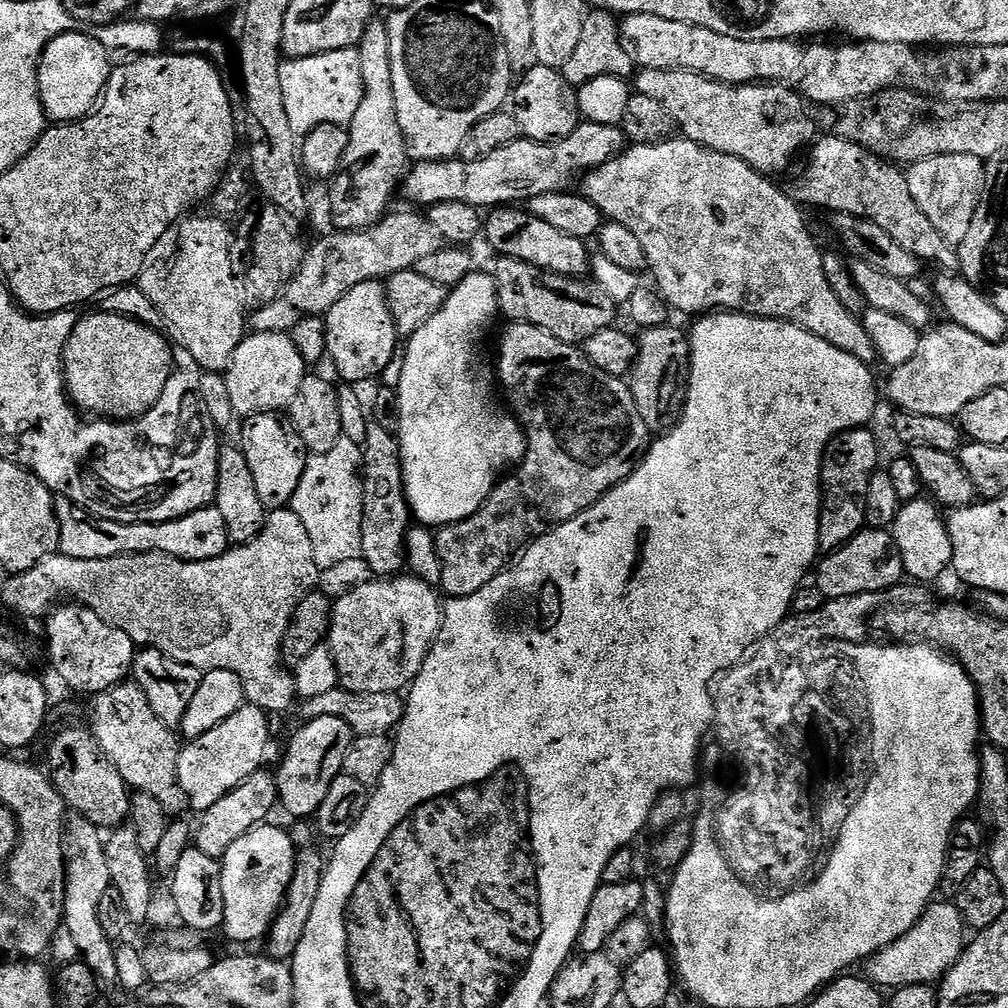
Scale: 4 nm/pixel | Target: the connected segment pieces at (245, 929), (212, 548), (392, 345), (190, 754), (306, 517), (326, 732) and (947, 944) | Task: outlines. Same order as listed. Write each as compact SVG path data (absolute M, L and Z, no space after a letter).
M265 822L258 828L251 828L226 854L222 857L220 873L222 874L222 902L224 903L224 927L226 934L232 940L240 944L248 944L251 940L263 941L272 926L272 920L280 911L284 903L284 895L288 893L288 887L292 881L292 875L296 869L298 855L297 845L293 844L291 835L280 828L275 828L272 822Z
M55 497L56 518L60 531L59 555L70 558L112 558L127 552L165 552L183 560L209 560L218 558L230 547L226 522L214 506L194 510L177 520L157 524L123 524L111 520L111 515L93 515L82 503L68 497Z
M378 280L362 282L354 286L335 302L324 316L326 342L328 343L327 359L332 360L338 375L349 385L361 382L362 379L383 377L394 350L398 347L398 333L390 306L386 302L384 284Z
M244 703L238 711L230 714L226 722L218 722L214 730L202 734L197 740L187 741L181 747L178 758L178 782L182 786L187 803L196 807L196 810L203 810L214 806L218 798L222 798L230 790L234 790L243 780L250 778L250 774L261 771L264 755L268 752L268 713L263 708Z
M345 436L326 454L308 456L301 482L290 505L302 519L314 547L315 566L324 571L339 562L361 557L362 506L364 505L363 449Z
M314 716L304 723L308 724L293 734L280 769L274 772L279 807L296 816L292 818L315 817L318 806L322 806L330 790L330 782L343 773L346 750L350 750L350 742L354 739L352 728L342 722L342 718Z
M933 902L928 905L923 918L910 931L902 934L881 952L868 957L867 979L881 990L895 990L902 986L914 986L915 984L935 985L943 980L956 959L963 954L966 947L964 932L966 933L966 925L955 903Z

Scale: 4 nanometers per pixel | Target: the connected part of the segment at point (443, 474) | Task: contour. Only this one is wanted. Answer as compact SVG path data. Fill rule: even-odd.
M473 270L468 276L462 278L456 287L449 291L443 306L424 325L422 325L414 335L407 337L404 348L404 365L402 366L402 378L398 389L401 412L401 430L398 435L400 442L400 457L404 463L404 489L408 495L408 506L413 517L416 516L421 525L425 525L432 530L439 530L445 524L457 524L466 518L470 518L486 502L486 498L496 487L498 481L513 466L519 465L524 455L528 453L528 437L524 435L519 420L503 403L496 401L498 396L498 380L494 375L494 368L484 361L484 352L480 349L480 343L484 340L484 335L488 332L488 327L492 324L492 319L500 312L500 299L496 293L496 282L491 275L488 276L479 270Z

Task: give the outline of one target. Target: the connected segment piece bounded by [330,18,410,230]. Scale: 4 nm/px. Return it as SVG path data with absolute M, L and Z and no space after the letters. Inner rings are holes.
M373 19L366 26L362 34L358 51L361 58L362 82L364 83L364 97L358 106L358 114L354 114L352 123L348 128L348 145L346 154L340 163L340 170L331 181L330 198L344 198L344 230L366 228L376 223L381 216L389 211L388 203L392 195L397 195L398 185L406 172L406 165L410 156L406 151L404 135L398 126L398 110L394 102L394 74L390 70L390 34L387 23L383 19Z

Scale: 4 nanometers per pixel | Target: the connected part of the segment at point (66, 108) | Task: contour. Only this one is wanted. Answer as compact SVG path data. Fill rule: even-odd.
M64 32L55 36L44 47L36 71L45 117L54 126L64 125L66 128L79 127L80 124L88 123L88 120L94 120L104 109L106 86L113 67L106 50L86 33Z

